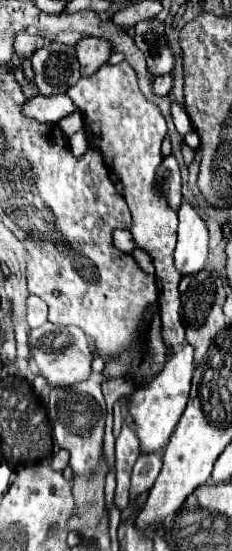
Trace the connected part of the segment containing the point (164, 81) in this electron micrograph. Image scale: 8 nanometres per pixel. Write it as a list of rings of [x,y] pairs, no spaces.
[[[173,73],[156,77],[153,83],[153,93],[163,96],[170,92],[173,85]]]

